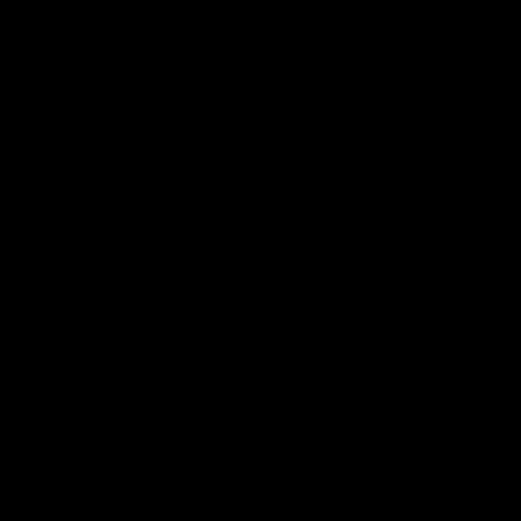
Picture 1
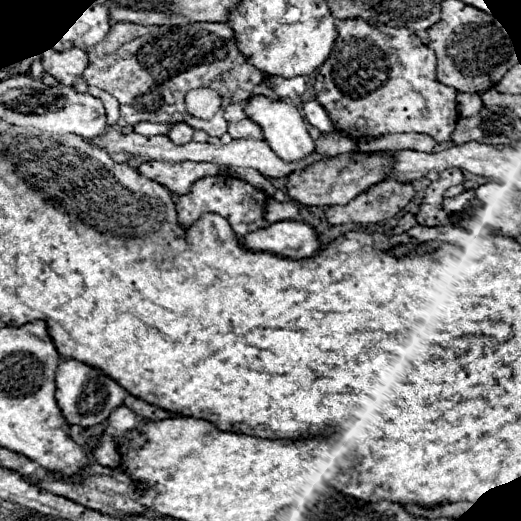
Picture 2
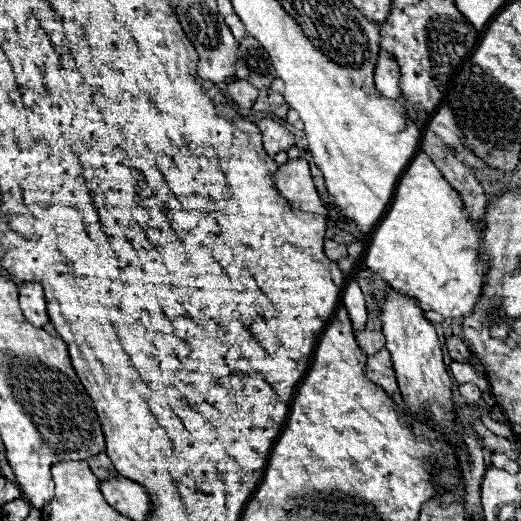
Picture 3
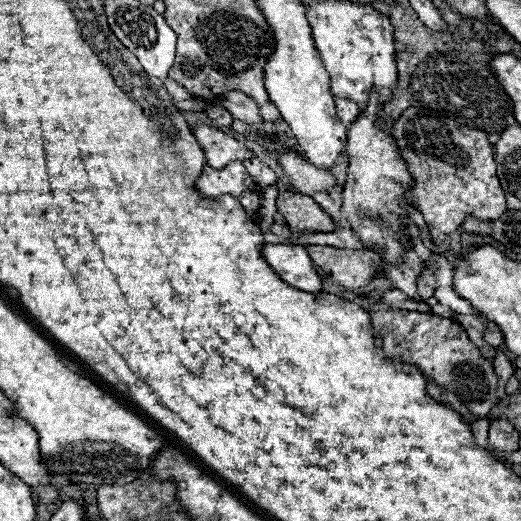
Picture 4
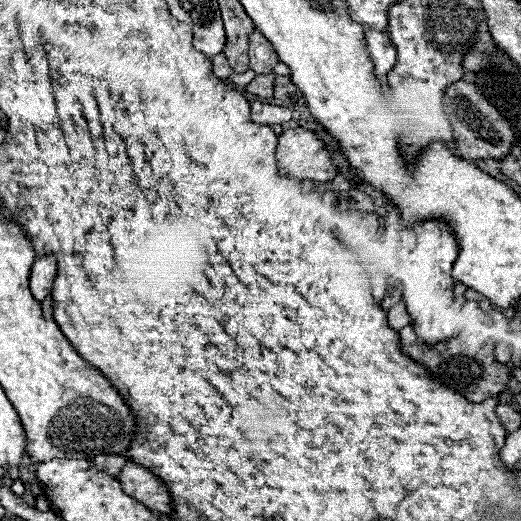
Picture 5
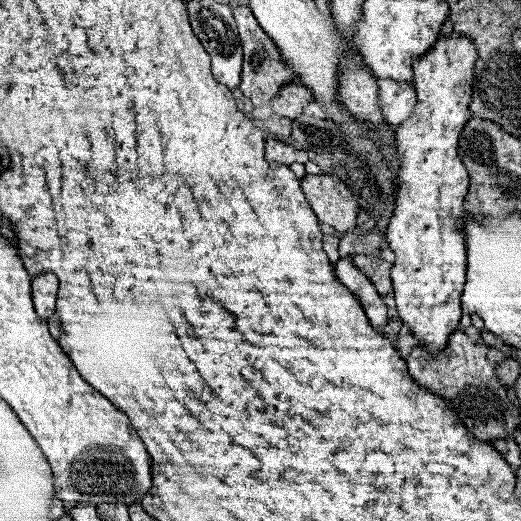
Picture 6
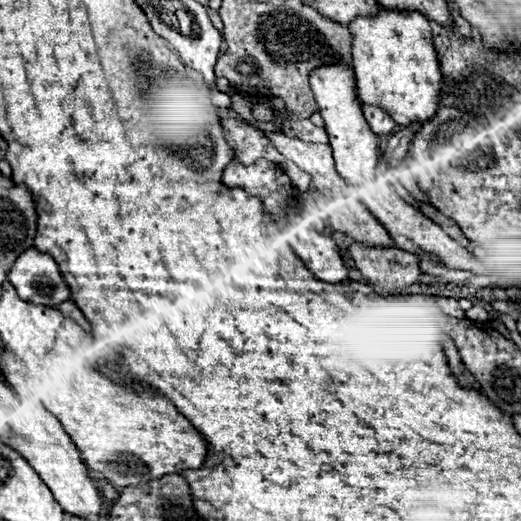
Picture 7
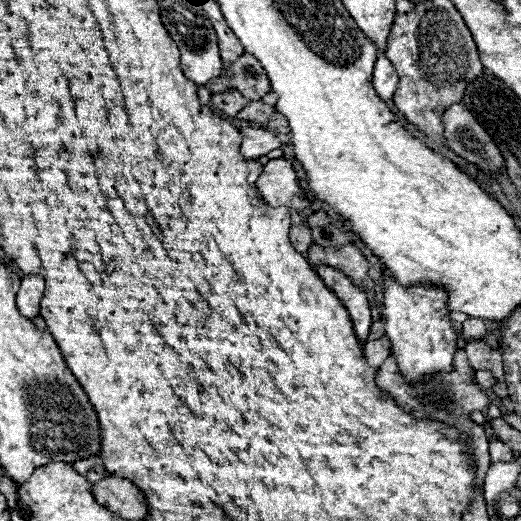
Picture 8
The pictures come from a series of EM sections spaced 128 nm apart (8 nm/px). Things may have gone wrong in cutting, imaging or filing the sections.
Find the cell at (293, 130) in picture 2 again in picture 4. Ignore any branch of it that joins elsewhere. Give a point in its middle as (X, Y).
(298, 83)

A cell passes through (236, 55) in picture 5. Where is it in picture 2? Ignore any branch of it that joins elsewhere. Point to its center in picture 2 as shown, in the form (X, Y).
(204, 54)

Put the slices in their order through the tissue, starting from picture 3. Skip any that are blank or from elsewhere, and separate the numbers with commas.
3, 8, 5, 6, 4, 7, 2

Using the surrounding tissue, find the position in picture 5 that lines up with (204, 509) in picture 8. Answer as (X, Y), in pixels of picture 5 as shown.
(219, 484)

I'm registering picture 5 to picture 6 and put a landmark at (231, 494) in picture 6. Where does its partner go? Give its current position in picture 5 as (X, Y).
(242, 453)

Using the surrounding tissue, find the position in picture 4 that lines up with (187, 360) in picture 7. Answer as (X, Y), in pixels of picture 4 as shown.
(147, 380)

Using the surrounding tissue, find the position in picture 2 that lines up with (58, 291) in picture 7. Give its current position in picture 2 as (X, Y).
(105, 398)

